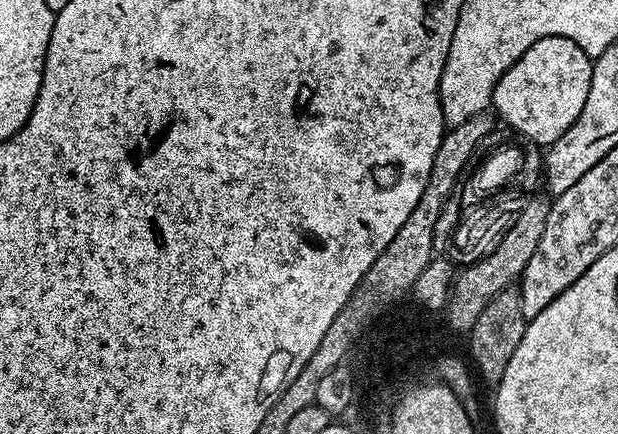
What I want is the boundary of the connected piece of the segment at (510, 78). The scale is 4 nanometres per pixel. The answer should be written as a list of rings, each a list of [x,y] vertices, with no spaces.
[[[545,37],[508,71],[496,83],[494,88],[494,100],[492,109],[506,125],[519,129],[530,141],[535,141],[541,147],[549,147],[554,144],[568,127],[580,115],[580,107],[584,107],[584,99],[588,99],[588,87],[592,83],[593,60],[572,39],[567,37]]]

